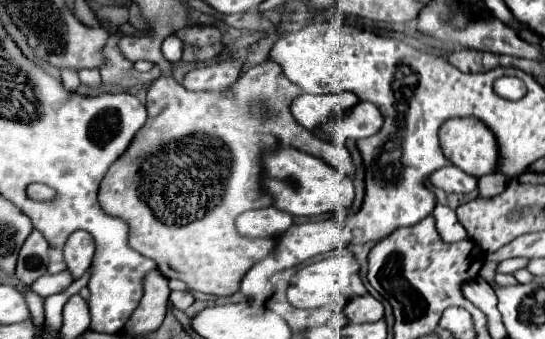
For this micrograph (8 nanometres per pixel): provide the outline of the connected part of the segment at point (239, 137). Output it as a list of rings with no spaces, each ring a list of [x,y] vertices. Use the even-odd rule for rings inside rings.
[[[265,61],[259,67],[249,69],[233,87],[231,93],[187,91],[171,75],[161,75],[147,91],[147,121],[133,137],[129,149],[109,167],[99,187],[99,203],[105,213],[121,217],[129,223],[129,245],[145,257],[157,261],[157,269],[171,269],[175,273],[163,273],[167,279],[181,279],[191,291],[209,295],[233,295],[239,291],[239,283],[245,273],[265,259],[275,247],[275,239],[247,239],[235,229],[235,217],[247,209],[269,207],[271,199],[259,189],[259,155],[263,147],[291,145],[309,155],[321,157],[341,175],[353,175],[349,151],[333,143],[323,143],[301,127],[289,113],[289,103],[301,95],[301,87],[285,79],[281,67],[273,61]],[[253,105],[265,105],[265,115],[251,115]]]

